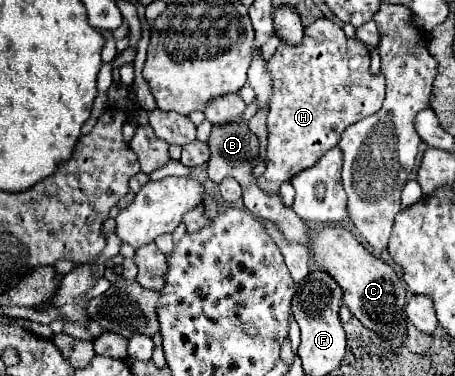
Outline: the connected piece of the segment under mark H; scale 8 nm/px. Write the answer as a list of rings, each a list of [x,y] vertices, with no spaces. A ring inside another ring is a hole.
[[[316,19],[314,23],[310,23],[310,25],[306,27],[306,31],[304,31],[304,41],[302,41],[302,45],[292,47],[292,45],[280,43],[280,47],[276,49],[276,53],[274,53],[272,59],[268,61],[268,71],[272,73],[272,101],[270,101],[270,111],[268,111],[268,145],[266,145],[266,151],[268,151],[268,153],[266,153],[266,169],[264,169],[264,173],[258,177],[258,185],[260,185],[262,189],[276,193],[284,181],[290,181],[296,173],[300,173],[300,171],[312,167],[326,151],[334,149],[334,147],[338,145],[340,135],[342,135],[342,131],[344,131],[346,127],[350,127],[352,123],[358,123],[360,119],[364,119],[364,117],[368,117],[368,115],[374,115],[374,113],[382,107],[382,101],[384,101],[384,77],[382,77],[382,75],[376,75],[376,77],[370,75],[368,67],[370,67],[370,53],[368,53],[368,49],[366,49],[358,39],[346,37],[344,31],[342,31],[334,21],[330,21],[330,19]]]

